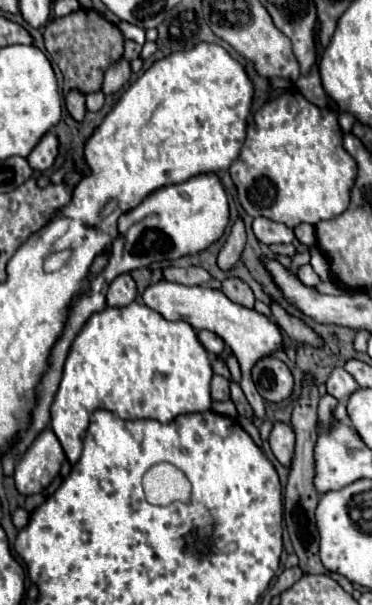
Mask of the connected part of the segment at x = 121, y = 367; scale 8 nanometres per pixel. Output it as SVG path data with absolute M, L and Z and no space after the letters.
M133 301L127 307L107 307L97 315L91 315L81 333L71 343L65 359L63 377L51 405L51 427L65 447L69 463L77 463L83 449L83 437L89 425L89 417L95 409L107 409L121 419L157 419L171 423L177 415L207 411L211 407L209 383L213 367L209 353L201 345L195 329L185 321L167 321L157 311L145 307L141 301Z

